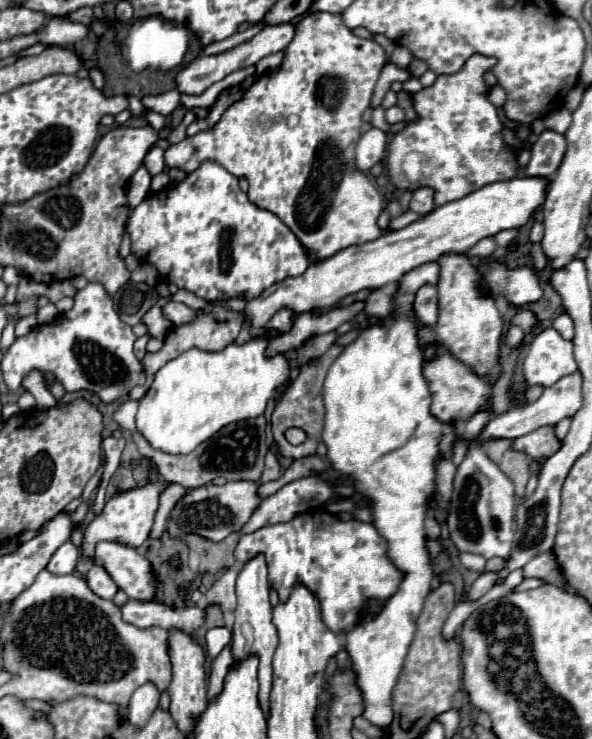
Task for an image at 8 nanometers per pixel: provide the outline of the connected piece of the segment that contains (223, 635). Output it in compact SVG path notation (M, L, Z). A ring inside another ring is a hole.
M226 626L210 628L206 634L206 654L210 660L216 660L216 656L232 642L232 630Z

